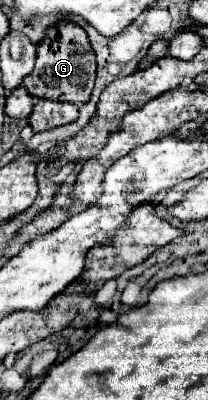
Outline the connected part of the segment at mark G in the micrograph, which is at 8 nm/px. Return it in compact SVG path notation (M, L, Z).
M62 20L46 32L46 38L38 44L38 58L34 70L24 78L24 86L30 96L84 104L90 100L96 78L96 56L90 46L88 34L74 22Z

